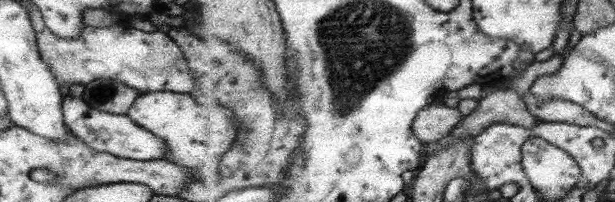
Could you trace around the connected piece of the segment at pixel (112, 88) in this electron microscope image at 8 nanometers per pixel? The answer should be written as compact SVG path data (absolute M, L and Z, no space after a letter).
M98 78L84 85L81 100L89 108L109 114L126 115L132 102L140 95L120 82Z

